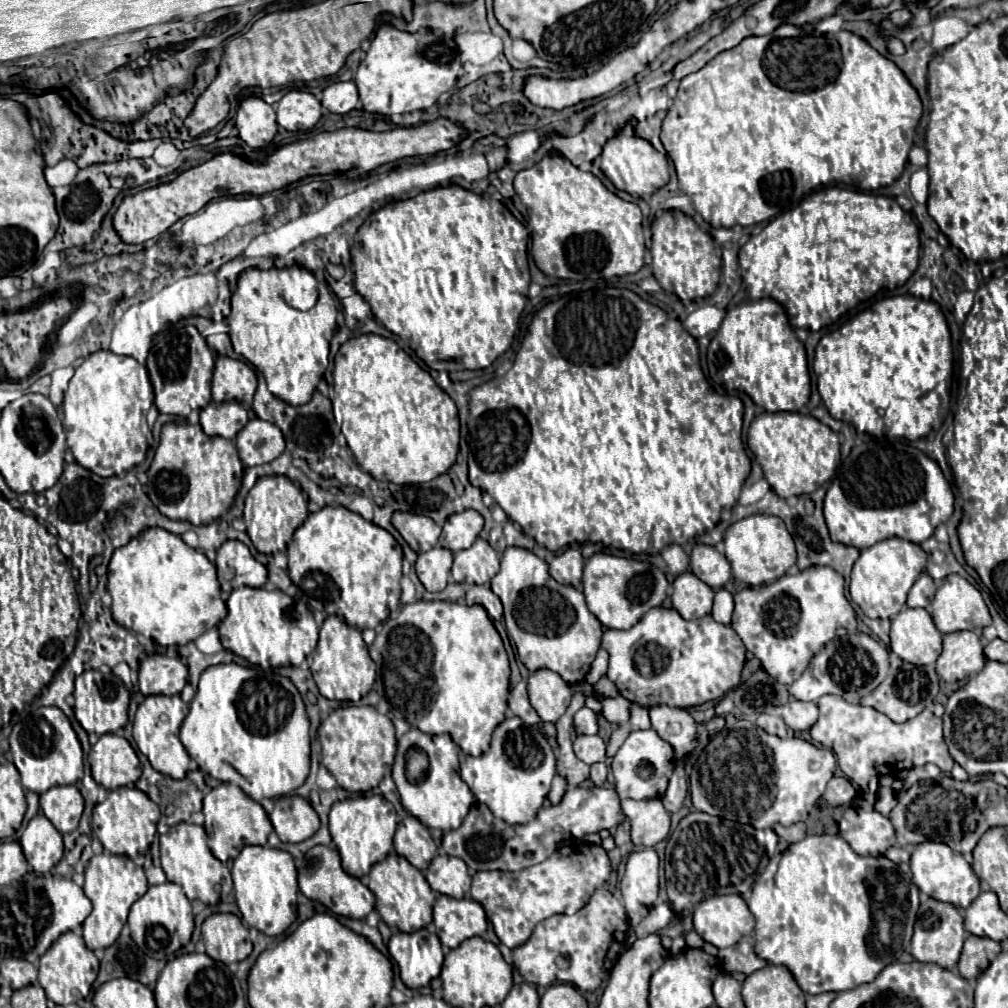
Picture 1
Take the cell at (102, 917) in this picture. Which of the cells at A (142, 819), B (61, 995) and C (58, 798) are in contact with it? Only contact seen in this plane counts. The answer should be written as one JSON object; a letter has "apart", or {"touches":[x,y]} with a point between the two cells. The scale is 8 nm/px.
{"A":{"touches":[119,854]},"B":{"touches":[85,943]},"C":"apart"}

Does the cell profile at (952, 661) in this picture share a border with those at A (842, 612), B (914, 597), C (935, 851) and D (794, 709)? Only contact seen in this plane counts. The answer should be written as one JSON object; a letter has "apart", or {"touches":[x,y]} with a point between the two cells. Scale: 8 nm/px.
{"A":"apart","B":"apart","C":"apart","D":"apart"}

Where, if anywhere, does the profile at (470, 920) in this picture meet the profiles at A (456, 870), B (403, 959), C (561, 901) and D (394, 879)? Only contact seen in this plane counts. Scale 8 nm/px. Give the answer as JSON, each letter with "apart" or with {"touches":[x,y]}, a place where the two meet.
{"A":{"touches":[452,896]},"B":{"touches":[439,938]},"C":{"touches":[481,906]},"D":{"touches":[432,910]}}

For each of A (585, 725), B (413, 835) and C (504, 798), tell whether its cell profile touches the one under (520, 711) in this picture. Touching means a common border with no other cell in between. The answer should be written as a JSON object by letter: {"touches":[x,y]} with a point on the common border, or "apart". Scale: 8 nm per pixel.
{"A":"apart","B":"apart","C":{"touches":[523,720]}}

